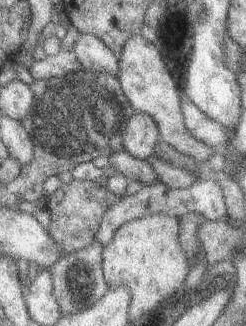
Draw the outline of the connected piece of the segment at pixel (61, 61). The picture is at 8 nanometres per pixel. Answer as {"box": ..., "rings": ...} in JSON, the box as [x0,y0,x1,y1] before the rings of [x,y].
{"box":[29,49,81,80],"rings":[[[61,49],[55,56],[47,56],[43,60],[33,59],[29,72],[37,80],[49,80],[51,78],[63,78],[65,74],[81,69],[81,64],[72,51]]]}

